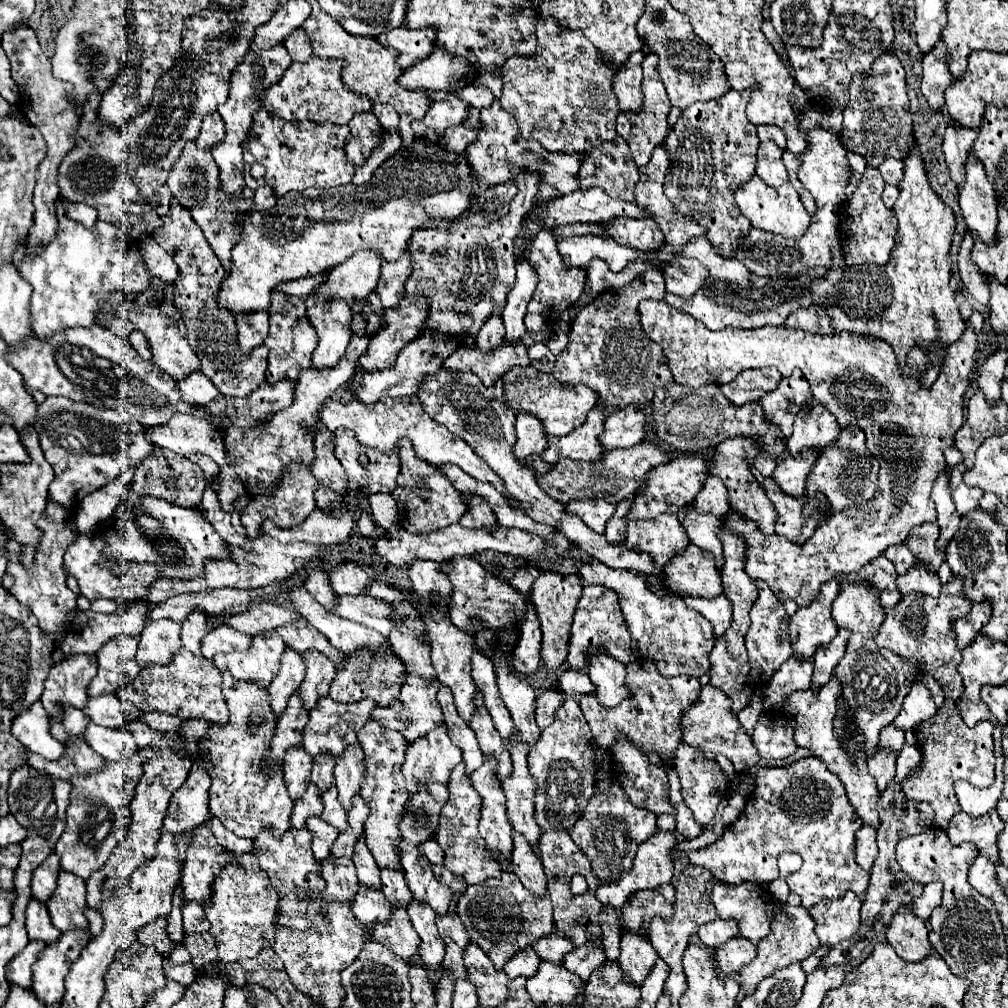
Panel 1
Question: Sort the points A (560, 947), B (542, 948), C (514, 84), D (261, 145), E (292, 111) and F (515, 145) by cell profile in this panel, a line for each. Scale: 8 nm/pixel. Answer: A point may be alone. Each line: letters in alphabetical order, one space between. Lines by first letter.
A B
C
D
E
F

